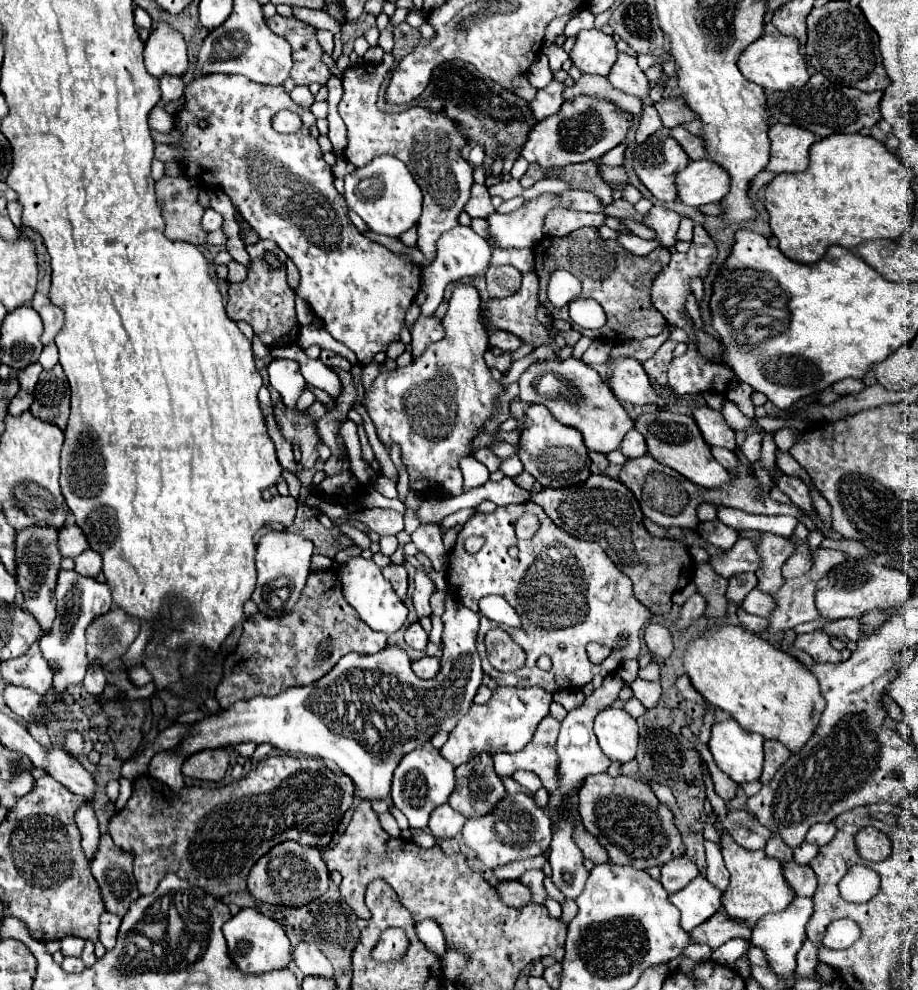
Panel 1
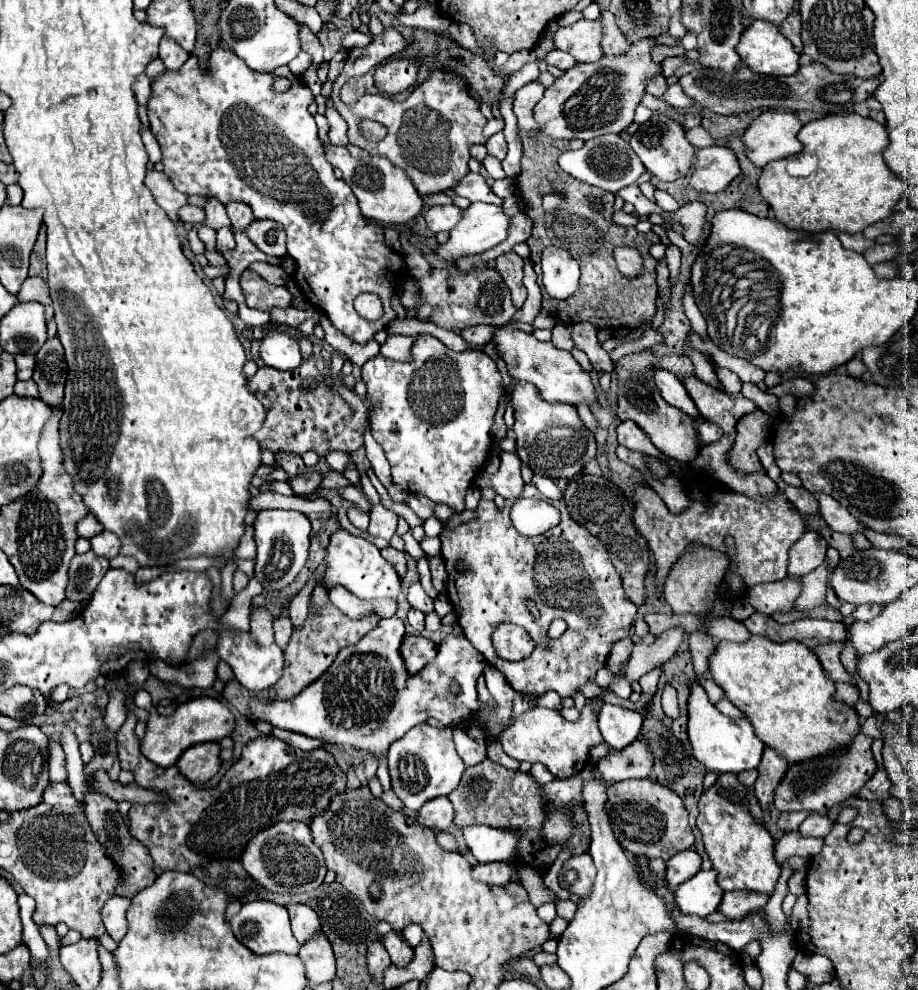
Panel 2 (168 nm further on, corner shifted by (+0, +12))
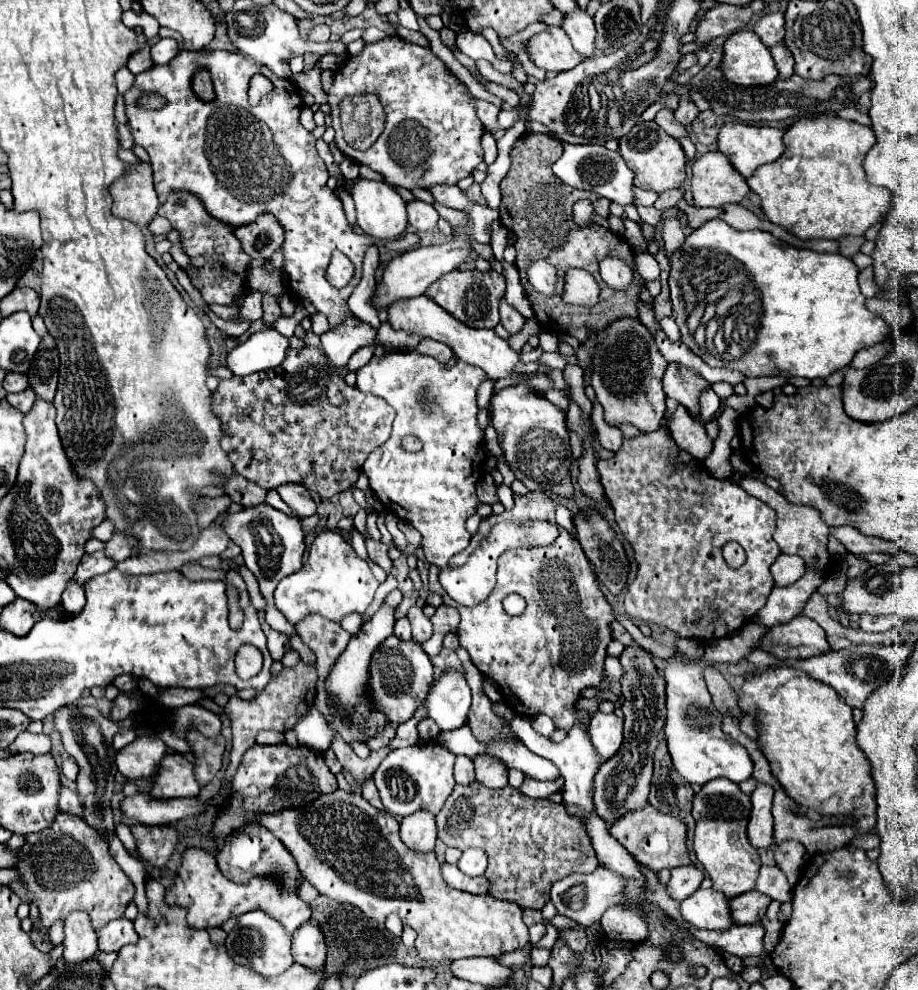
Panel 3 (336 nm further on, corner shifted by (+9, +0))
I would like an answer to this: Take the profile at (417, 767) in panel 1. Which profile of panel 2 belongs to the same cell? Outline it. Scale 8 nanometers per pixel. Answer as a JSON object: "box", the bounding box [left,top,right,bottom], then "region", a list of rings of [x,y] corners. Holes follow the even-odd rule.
{"box":[387,723,465,811],"region":[[[427,723],[413,727],[403,739],[395,741],[387,751],[391,785],[407,811],[419,811],[429,799],[449,795],[461,781],[465,765],[455,753],[451,729],[435,729]]]}

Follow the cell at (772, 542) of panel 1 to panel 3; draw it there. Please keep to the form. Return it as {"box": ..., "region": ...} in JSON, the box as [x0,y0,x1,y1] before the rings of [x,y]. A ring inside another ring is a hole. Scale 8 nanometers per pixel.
{"box":[598,419,780,641],"region":[[[666,419],[654,433],[640,433],[634,439],[624,439],[618,453],[608,461],[598,461],[598,471],[606,497],[614,509],[616,525],[624,533],[626,541],[634,549],[638,561],[636,579],[630,583],[624,605],[626,615],[666,627],[680,637],[714,641],[730,633],[736,633],[740,625],[754,619],[766,605],[774,587],[770,565],[780,555],[778,543],[772,539],[776,521],[774,511],[750,497],[734,481],[718,481],[708,475],[708,469],[700,463],[678,461],[678,445],[670,437]],[[728,541],[736,541],[746,551],[746,563],[738,569],[730,569],[722,557],[722,547]]]}

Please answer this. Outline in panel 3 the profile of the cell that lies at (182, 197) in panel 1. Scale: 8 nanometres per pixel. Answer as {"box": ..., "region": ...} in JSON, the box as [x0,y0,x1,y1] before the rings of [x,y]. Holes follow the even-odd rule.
{"box":[110,163,160,229],"region":[[[148,163],[130,165],[130,169],[110,185],[110,195],[114,199],[112,213],[136,223],[140,229],[156,217],[160,207]]]}

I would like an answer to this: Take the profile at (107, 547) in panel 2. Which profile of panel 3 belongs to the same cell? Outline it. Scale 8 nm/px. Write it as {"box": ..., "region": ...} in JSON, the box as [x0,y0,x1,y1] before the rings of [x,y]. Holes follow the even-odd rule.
{"box":[106,533,138,561],"region":[[[114,533],[114,537],[106,543],[106,555],[116,559],[116,561],[124,561],[132,555],[132,547],[134,547],[134,541],[138,541],[136,537],[128,537],[126,533]]]}

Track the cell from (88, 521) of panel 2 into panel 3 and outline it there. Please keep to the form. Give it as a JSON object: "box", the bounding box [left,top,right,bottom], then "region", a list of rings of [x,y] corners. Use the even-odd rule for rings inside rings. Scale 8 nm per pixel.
{"box":[92,519,114,541],"region":[[[106,519],[102,525],[98,525],[96,529],[94,529],[94,533],[92,533],[96,539],[100,539],[100,541],[110,541],[110,537],[114,535],[114,523],[110,521],[110,519]]]}

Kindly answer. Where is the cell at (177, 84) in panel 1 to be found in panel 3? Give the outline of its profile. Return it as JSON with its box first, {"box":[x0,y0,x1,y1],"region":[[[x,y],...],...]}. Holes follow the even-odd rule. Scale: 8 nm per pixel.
{"box":[150,37,180,65],"region":[[[166,37],[166,39],[160,39],[156,45],[152,45],[150,53],[152,53],[152,61],[156,65],[166,65],[170,59],[176,57],[178,51],[180,51],[180,47],[178,47],[176,39]]]}

